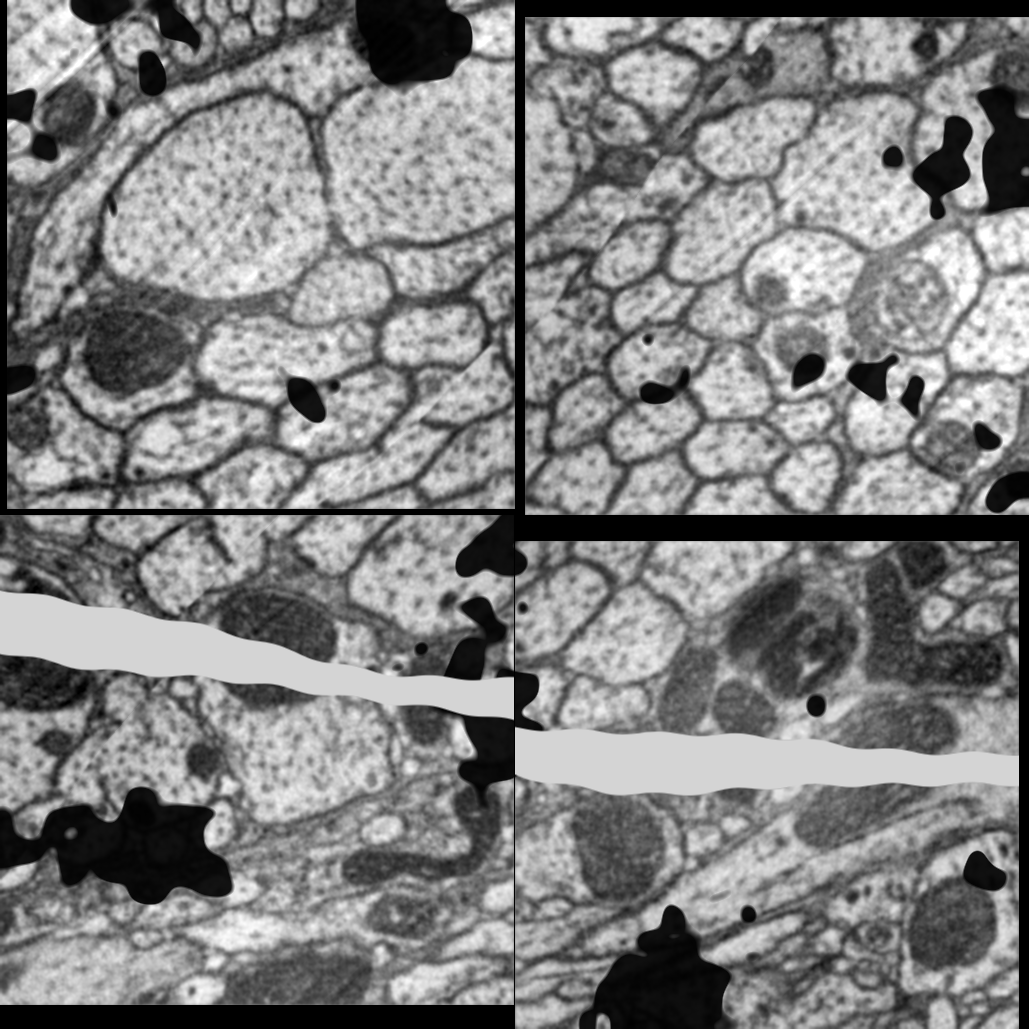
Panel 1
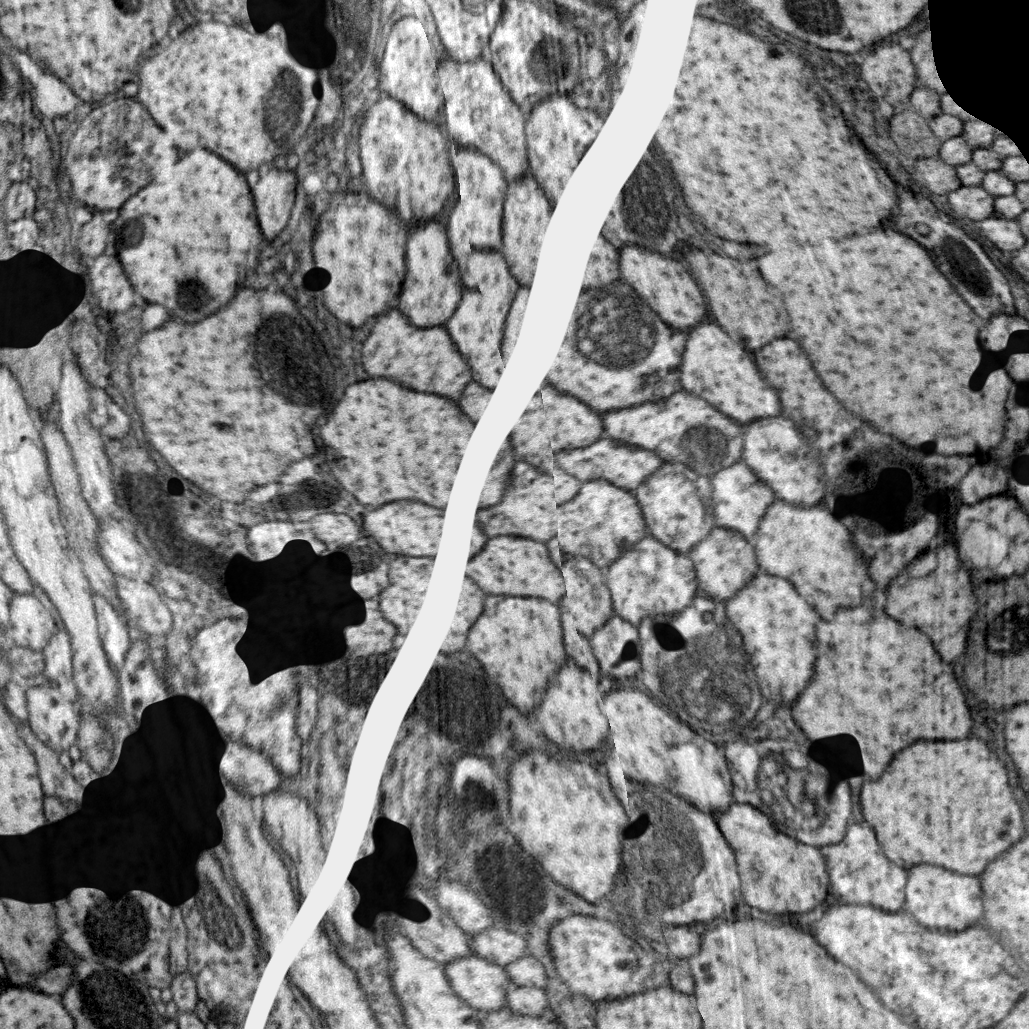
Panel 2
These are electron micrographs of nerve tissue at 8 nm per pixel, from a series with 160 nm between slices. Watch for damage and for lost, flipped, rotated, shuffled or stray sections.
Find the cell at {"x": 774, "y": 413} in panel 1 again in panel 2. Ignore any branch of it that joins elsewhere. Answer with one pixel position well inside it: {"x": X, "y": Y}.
{"x": 615, "y": 647}

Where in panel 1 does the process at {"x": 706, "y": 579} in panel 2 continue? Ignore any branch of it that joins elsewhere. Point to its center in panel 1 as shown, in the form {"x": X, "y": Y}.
{"x": 719, "y": 314}

